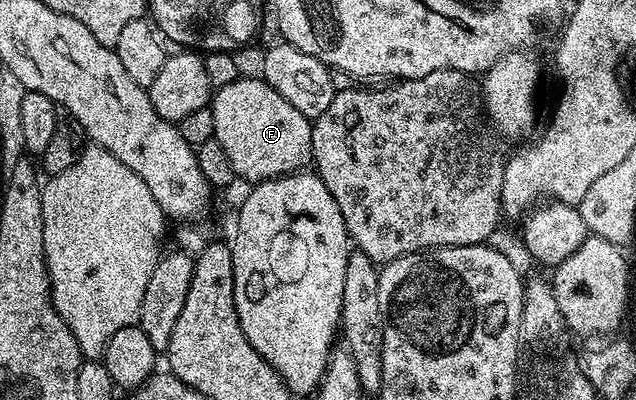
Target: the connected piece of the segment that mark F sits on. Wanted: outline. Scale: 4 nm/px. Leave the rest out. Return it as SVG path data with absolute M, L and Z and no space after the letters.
M239 78L216 89L211 96L215 114L213 139L223 146L234 177L241 179L242 176L248 182L274 180L277 176L304 169L313 155L310 117L299 114L299 110L295 110L295 106L291 106L291 102L264 78L256 79Z

